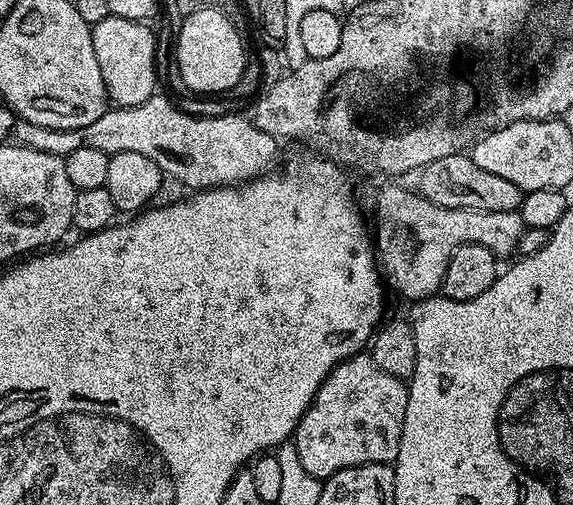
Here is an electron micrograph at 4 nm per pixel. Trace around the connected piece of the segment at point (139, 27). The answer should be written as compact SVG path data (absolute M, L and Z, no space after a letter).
M108 16L102 22L92 25L94 54L98 54L98 67L102 70L102 82L108 91L109 101L115 107L138 106L146 102L157 91L156 88L156 36L147 23Z

